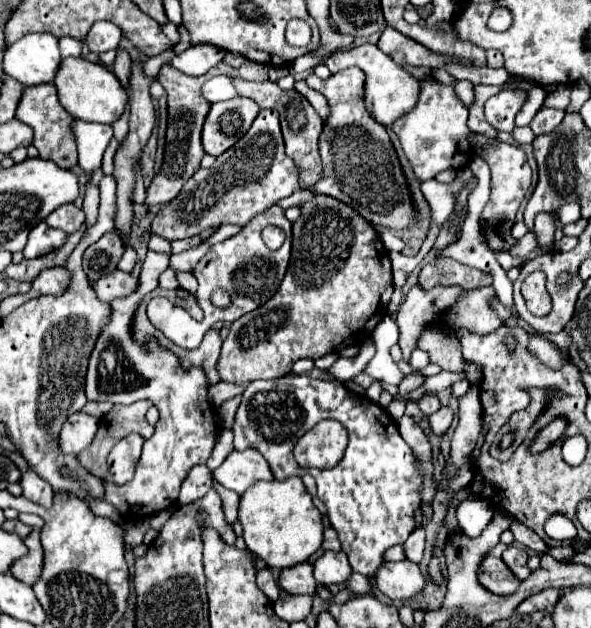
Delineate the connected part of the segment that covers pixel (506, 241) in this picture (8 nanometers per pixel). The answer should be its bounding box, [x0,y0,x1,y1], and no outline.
[476,142,532,251]

